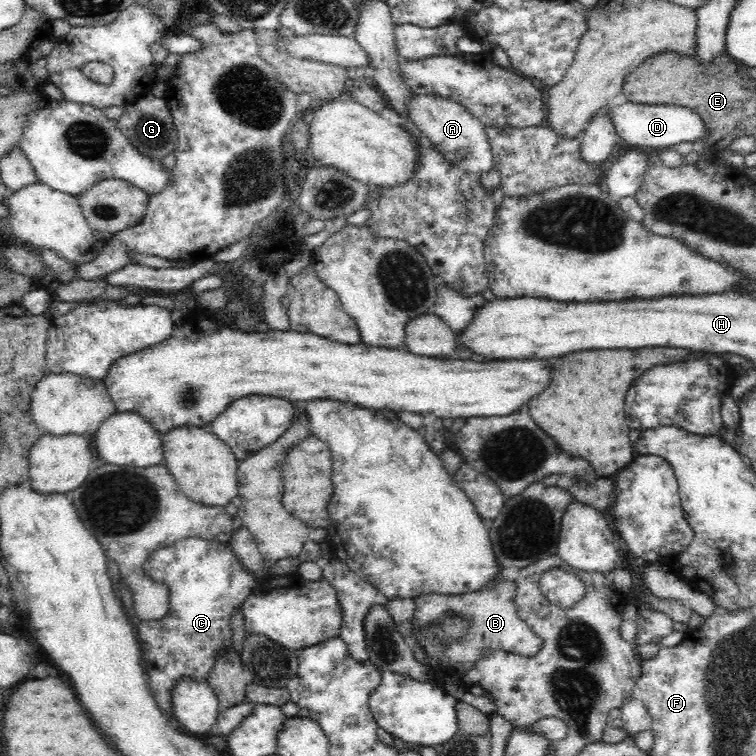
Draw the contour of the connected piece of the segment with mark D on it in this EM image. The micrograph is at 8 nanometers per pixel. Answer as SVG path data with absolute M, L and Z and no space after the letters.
M626 101L608 111L619 138L632 148L653 151L674 148L676 144L690 142L696 146L707 134L704 121L691 108L673 104L638 104Z

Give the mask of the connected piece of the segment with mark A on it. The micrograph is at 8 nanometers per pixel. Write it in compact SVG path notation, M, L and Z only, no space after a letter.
M412 92L410 102L406 102L406 105L413 123L439 150L447 164L460 168L464 173L472 173L476 177L494 168L494 156L484 125L472 116L465 106L443 96L426 96L415 92Z

